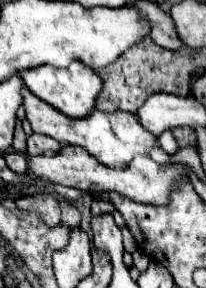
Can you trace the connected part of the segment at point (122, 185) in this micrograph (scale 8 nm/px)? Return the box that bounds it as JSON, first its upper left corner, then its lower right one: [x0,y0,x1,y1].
[26,145,188,205]

